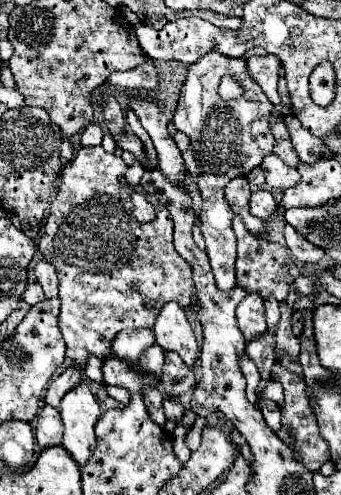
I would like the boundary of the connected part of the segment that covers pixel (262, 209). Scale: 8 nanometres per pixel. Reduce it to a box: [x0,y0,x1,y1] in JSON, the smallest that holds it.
[249,190,277,218]

